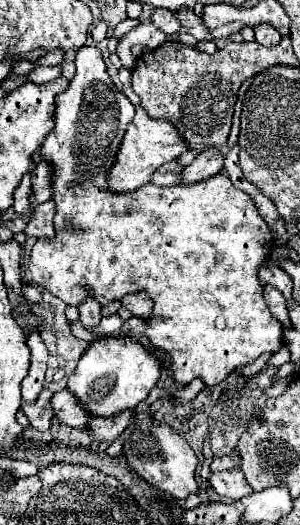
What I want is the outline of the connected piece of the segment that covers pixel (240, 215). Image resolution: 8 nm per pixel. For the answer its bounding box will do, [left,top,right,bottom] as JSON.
[29,44,283,386]

